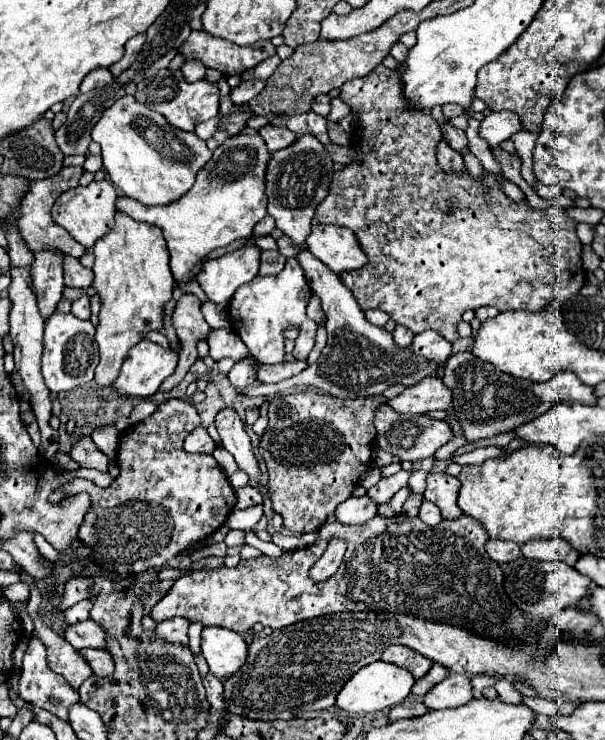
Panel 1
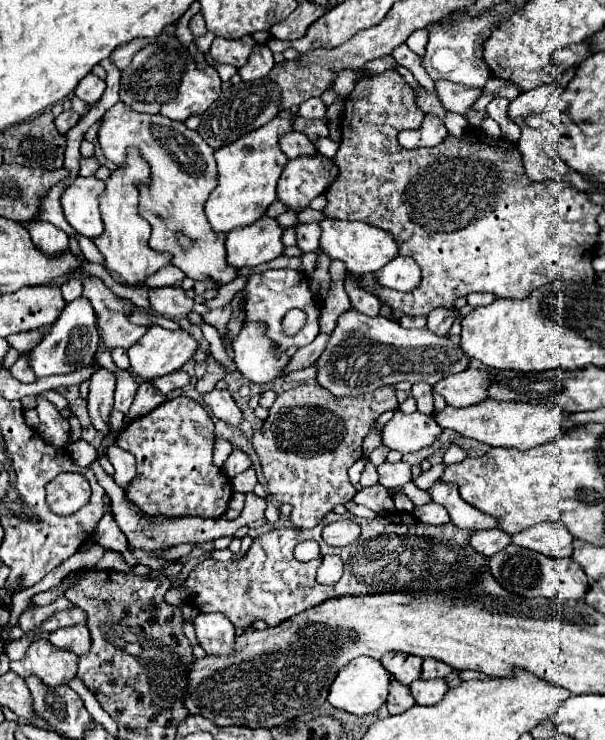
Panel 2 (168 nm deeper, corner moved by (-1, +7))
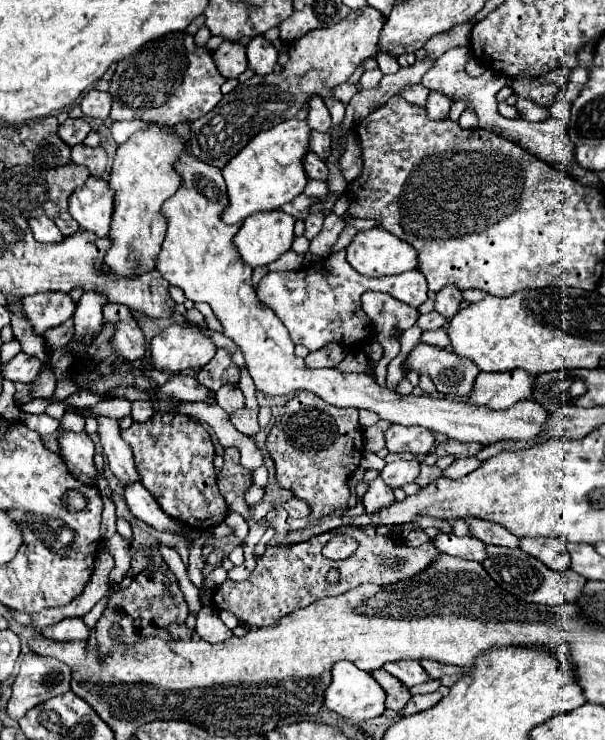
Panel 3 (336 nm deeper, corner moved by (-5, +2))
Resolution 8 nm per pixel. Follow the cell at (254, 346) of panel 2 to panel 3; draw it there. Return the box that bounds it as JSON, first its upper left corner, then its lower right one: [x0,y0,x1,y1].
[157,151,547,443]

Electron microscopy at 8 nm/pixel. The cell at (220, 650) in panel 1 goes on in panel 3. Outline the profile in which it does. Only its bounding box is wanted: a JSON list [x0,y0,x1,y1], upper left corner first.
[195,605,233,643]

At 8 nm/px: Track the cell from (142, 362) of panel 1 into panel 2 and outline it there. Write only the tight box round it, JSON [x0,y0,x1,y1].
[129,326,197,380]

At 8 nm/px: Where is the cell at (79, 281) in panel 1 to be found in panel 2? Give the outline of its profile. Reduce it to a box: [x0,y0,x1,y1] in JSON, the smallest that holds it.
[83,278,147,348]

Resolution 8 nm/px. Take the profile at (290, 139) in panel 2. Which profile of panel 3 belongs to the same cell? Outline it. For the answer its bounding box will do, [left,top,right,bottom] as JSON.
[305,153,327,179]

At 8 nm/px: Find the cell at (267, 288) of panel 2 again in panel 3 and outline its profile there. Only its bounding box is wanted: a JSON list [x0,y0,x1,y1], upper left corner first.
[259,249,427,351]

